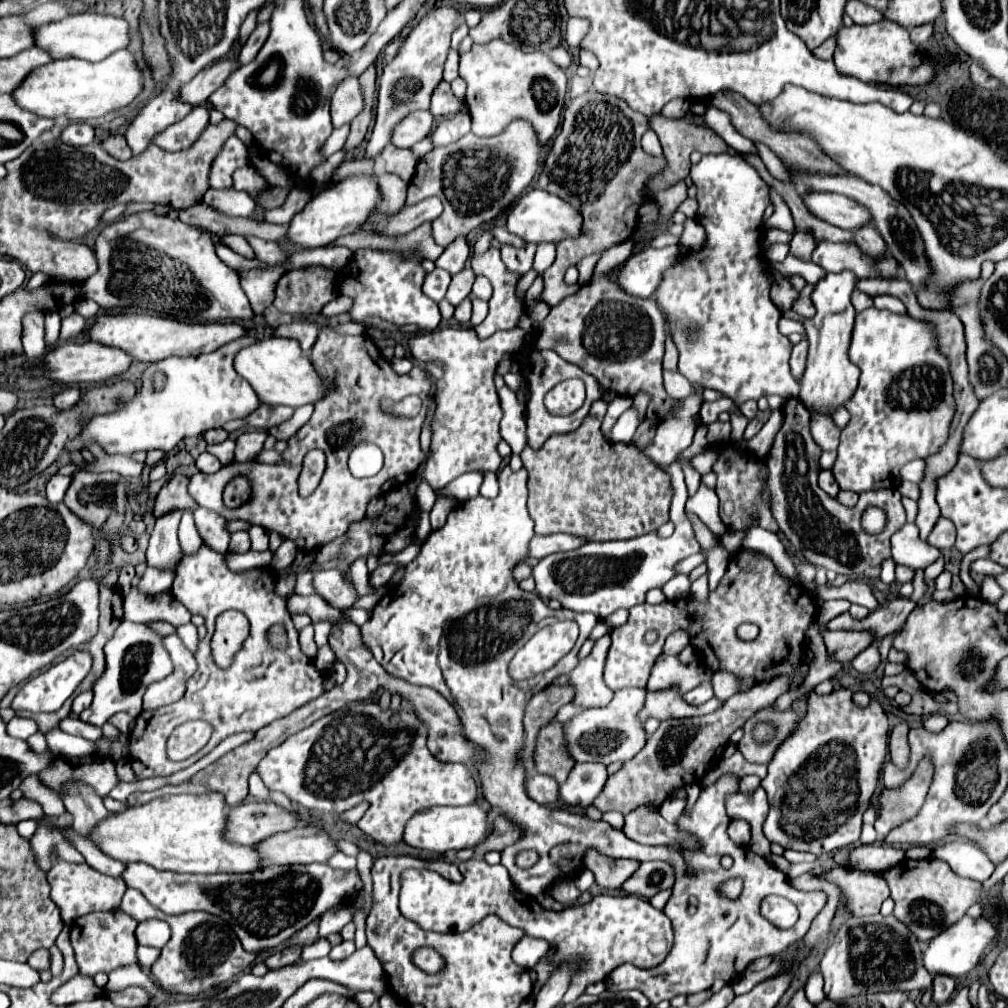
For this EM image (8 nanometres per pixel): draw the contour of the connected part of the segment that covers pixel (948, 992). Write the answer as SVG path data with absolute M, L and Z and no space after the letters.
M938 974L934 976L934 984L932 984L932 1002L934 1004L946 1004L954 992L954 978L946 976L946 974Z

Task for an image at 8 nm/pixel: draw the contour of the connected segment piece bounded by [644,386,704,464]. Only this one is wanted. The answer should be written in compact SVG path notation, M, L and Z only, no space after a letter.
M694 386L696 392L678 404L678 414L674 418L666 418L658 424L654 444L646 448L646 456L656 464L672 464L676 456L692 444L696 426L694 414L698 414L702 400L702 386Z

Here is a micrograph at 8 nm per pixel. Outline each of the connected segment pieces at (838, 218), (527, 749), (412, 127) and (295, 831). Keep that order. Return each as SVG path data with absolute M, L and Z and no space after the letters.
M806 190L806 192L802 192L802 200L804 200L804 206L816 218L822 218L824 222L830 222L832 226L856 230L864 224L870 224L868 210L846 196Z
M568 684L566 686L548 686L546 690L534 694L534 698L530 698L530 702L526 704L526 716L524 716L526 746L524 746L524 752L522 752L526 774L534 772L532 752L534 752L534 746L536 746L538 730L542 726L546 726L554 718L554 714L558 712L558 708L568 704L570 698L574 698L572 686L568 686Z
M428 110L410 112L406 118L402 118L402 122L398 122L398 126L394 126L394 134L390 140L394 146L412 148L416 142L428 136L428 132L432 130L432 122L434 116Z
M316 826L292 828L272 834L270 838L262 840L256 850L260 856L260 868L326 862L338 852L334 840Z

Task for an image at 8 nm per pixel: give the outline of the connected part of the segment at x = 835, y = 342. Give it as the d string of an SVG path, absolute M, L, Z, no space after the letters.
M840 272L840 274L828 274L822 278L812 294L812 302L816 306L816 316L805 319L797 315L792 309L783 313L783 316L804 324L806 336L810 340L810 352L808 362L804 368L804 374L800 376L800 394L798 398L804 402L808 412L832 416L840 406L844 406L858 386L860 370L854 366L848 358L852 328L854 328L854 306L850 302L850 294L856 288L856 276L852 272Z

